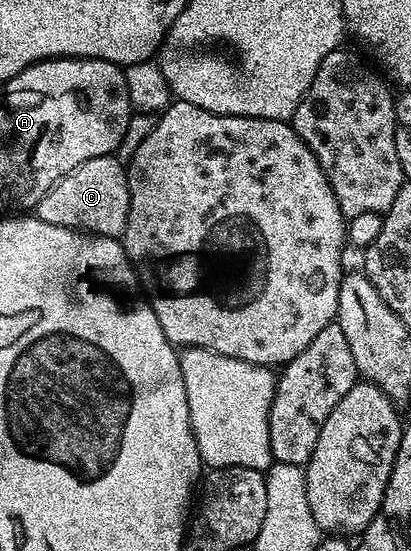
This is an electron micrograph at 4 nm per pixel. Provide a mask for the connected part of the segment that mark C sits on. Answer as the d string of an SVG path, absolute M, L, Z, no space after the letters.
M111 154L98 156L89 165L74 168L74 172L54 184L54 188L50 188L50 192L46 192L34 207L35 217L46 220L46 224L58 224L62 228L115 239L123 235L129 212L128 171L125 163Z

